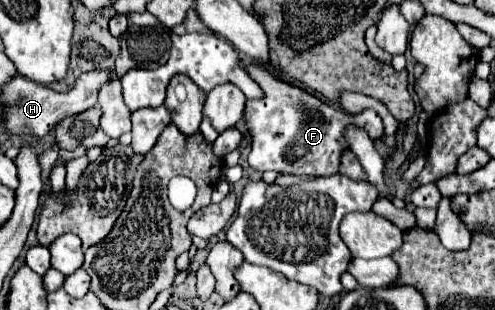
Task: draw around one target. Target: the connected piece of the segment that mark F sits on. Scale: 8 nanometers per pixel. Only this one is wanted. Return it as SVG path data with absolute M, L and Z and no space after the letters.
M257 61L245 65L245 71L263 89L261 99L247 99L245 103L245 123L251 133L251 153L247 161L255 171L265 173L273 169L277 173L289 175L329 177L339 173L341 153L349 149L349 141L345 139L345 127L355 125L367 131L371 141L377 141L385 135L381 117L371 109L365 109L359 115L349 115L347 111L321 101L313 93L307 93L305 89L275 77L267 67L259 65Z

